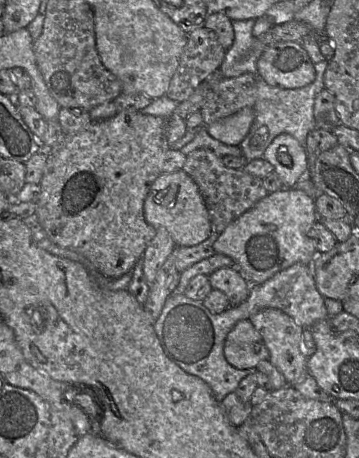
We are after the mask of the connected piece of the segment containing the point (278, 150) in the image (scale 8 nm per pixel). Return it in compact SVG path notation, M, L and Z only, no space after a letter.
M292 135L276 136L266 148L263 159L270 162L285 188L294 188L297 182L308 175L308 159L305 147Z

